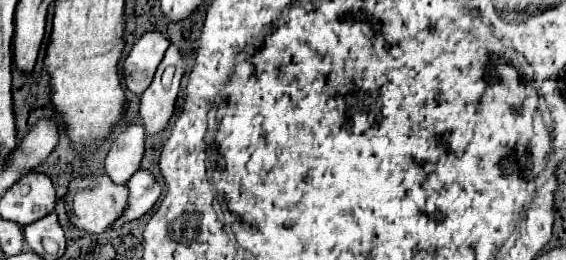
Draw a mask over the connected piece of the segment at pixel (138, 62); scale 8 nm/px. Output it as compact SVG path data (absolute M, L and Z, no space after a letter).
M160 31L144 33L132 47L130 55L124 61L124 79L126 87L134 95L142 95L142 91L150 85L158 63L168 49L168 39Z

